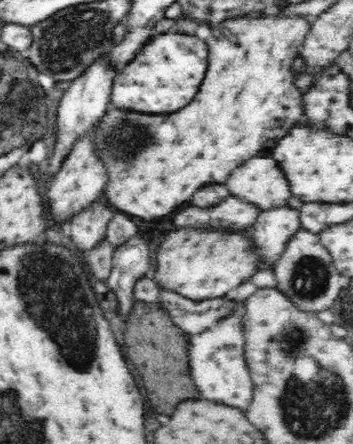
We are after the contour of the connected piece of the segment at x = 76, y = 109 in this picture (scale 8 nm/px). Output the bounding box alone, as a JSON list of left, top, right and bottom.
[51,53,117,159]

